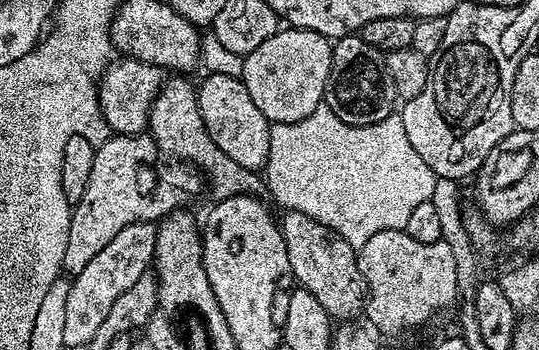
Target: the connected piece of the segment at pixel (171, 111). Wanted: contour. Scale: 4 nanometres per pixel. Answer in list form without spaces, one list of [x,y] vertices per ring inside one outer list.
[[[170,80],[163,84],[161,92],[150,108],[148,133],[158,144],[159,154],[200,170],[205,188],[206,185],[210,188],[211,198],[245,197],[263,192],[263,178],[253,169],[240,167],[236,159],[228,159],[228,155],[224,155],[224,151],[216,147],[212,135],[208,135],[208,127],[200,115],[198,91],[193,84],[190,86],[186,81]]]

